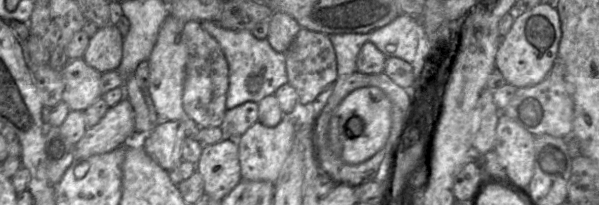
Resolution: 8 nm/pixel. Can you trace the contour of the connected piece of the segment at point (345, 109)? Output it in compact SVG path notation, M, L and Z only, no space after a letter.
M378 87L352 91L340 103L329 125L331 150L348 164L359 164L375 155L386 143L392 126L392 104Z

